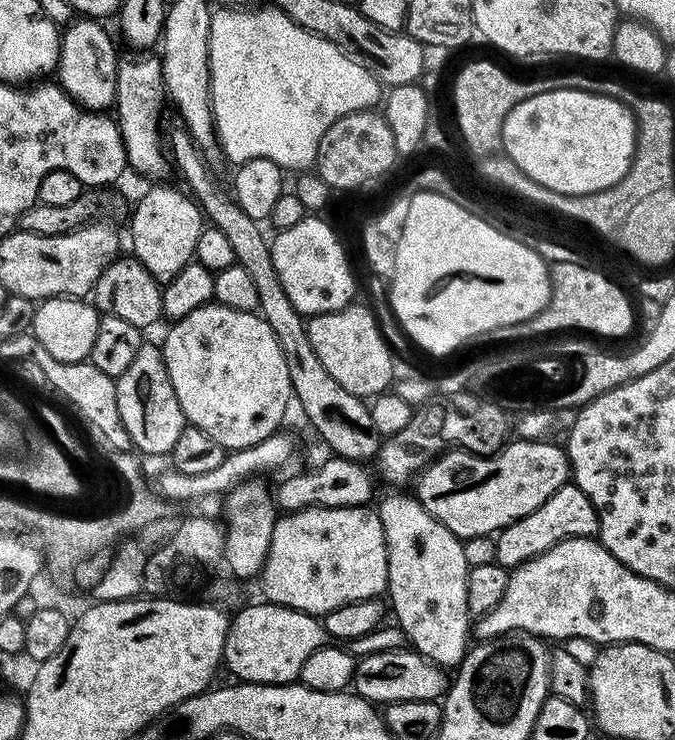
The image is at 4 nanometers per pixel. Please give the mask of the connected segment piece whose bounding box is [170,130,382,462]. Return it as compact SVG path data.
M177 130L172 136L172 152L170 148L171 163L180 171L180 176L185 180L187 191L191 193L197 204L200 205L205 217L210 221L211 227L222 230L222 234L226 234L226 238L230 238L230 246L234 246L234 254L236 255L236 263L242 266L242 270L250 273L250 278L254 282L255 288L258 290L258 309L259 315L270 326L270 330L274 330L274 334L278 338L278 342L282 346L282 358L286 358L286 370L290 370L290 386L292 387L292 395L298 401L300 400L300 408L304 411L306 419L312 423L312 428L318 435L324 439L324 444L329 448L329 453L341 456L347 460L355 460L357 462L368 462L368 459L375 457L380 451L382 437L378 434L378 430L374 430L374 418L370 418L370 407L361 397L350 394L350 390L346 390L341 384L326 371L326 366L322 366L322 362L318 362L318 354L314 354L314 346L310 346L310 338L308 337L308 325L305 317L300 315L298 310L294 310L294 302L290 302L290 298L286 298L286 290L282 290L282 282L278 282L278 274L274 270L274 258L270 247L269 237L264 237L264 232L259 223L251 220L247 214L241 210L236 204L235 199L227 191L220 189L218 181L212 177L209 161L204 159L204 155L196 148L195 142L183 130Z

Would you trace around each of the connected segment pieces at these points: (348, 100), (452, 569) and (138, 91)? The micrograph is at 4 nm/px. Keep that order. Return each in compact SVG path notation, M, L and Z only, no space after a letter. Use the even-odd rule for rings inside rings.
M221 6L220 9L215 9L212 12L210 38L208 39L208 69L210 70L212 113L216 123L216 139L220 141L223 159L225 161L227 159L233 160L233 165L236 166L254 158L270 158L270 162L274 162L279 168L285 170L291 170L291 168L298 168L297 170L311 169L315 165L318 146L322 142L326 130L330 130L330 126L334 122L338 122L338 118L351 112L375 109L382 100L382 85L380 81L373 78L371 68L365 68L359 59L353 58L338 46L334 46L334 42L330 42L310 30L302 30L302 26L290 22L290 18L286 18L286 14L282 14L282 10L271 6L265 6L265 8Z
M404 490L388 491L392 492L386 493L381 498L378 511L388 555L386 596L387 599L392 599L391 615L392 612L396 615L395 623L405 632L407 643L415 651L445 670L455 669L470 647L470 641L468 641L470 613L466 602L466 582L470 561L464 549L465 541L450 530L446 530L446 526L442 526L442 522L434 518L434 514L427 512L415 495L408 493L407 496Z
M142 52L124 53L117 59L116 66L116 102L114 116L126 146L128 165L140 174L156 176L170 164L156 126L160 122L162 102L165 103L164 76L161 59L156 55Z

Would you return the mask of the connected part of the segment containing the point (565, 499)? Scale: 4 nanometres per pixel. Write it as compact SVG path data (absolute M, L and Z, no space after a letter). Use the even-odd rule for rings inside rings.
M567 482L560 489L555 490L542 506L538 506L526 518L515 520L510 526L501 528L494 540L494 560L503 568L516 569L520 564L527 563L546 550L550 550L558 542L573 540L575 536L595 537L600 530L598 514L582 494L582 490L571 482Z

